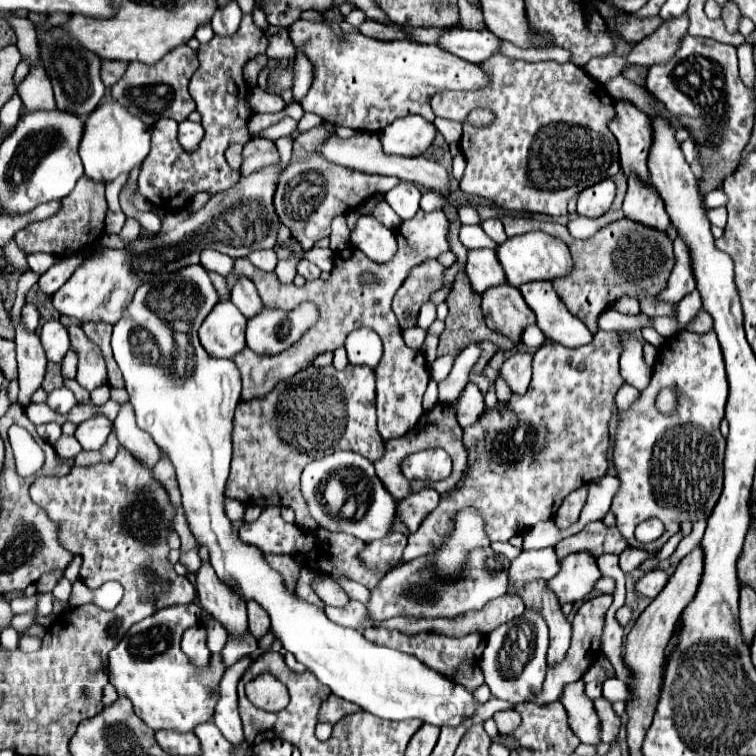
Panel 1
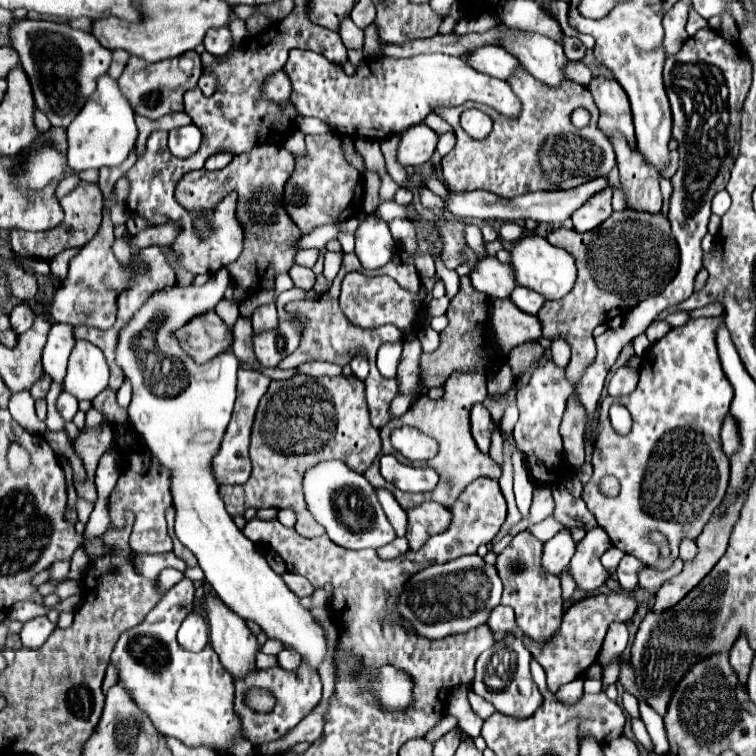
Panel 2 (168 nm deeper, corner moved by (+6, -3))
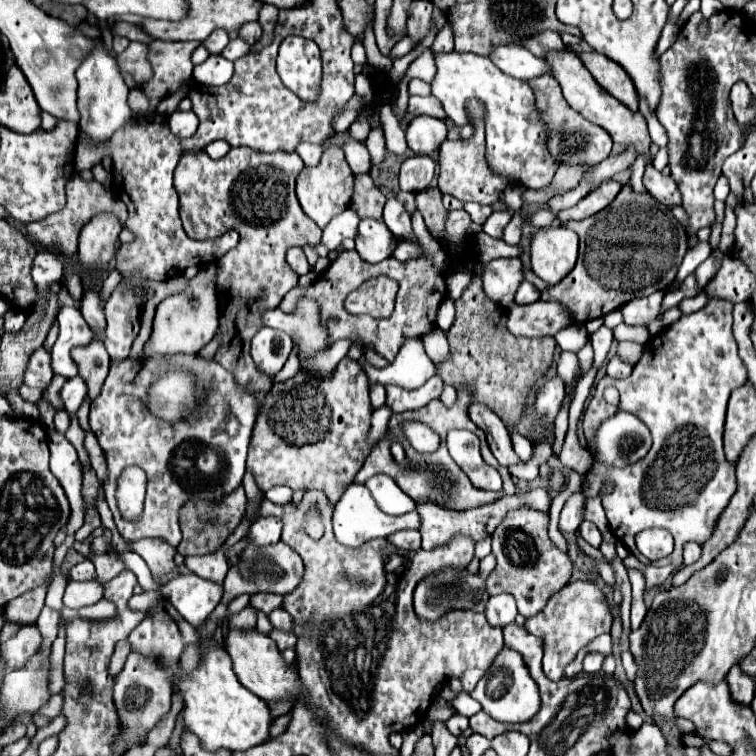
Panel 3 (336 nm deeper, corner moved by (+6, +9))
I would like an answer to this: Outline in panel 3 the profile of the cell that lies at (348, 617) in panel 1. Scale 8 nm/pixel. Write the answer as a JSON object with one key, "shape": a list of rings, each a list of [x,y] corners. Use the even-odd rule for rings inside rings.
{"shape":[[[510,594],[492,596],[492,598],[486,602],[484,614],[486,614],[486,620],[488,620],[492,626],[504,628],[506,624],[514,622],[514,618],[518,616],[514,596],[510,596]]]}

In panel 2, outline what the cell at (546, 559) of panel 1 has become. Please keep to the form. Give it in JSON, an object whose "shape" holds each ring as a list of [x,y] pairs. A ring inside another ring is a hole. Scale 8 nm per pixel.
{"shape":[[[562,530],[544,544],[542,568],[546,568],[546,572],[552,572],[554,576],[560,576],[560,572],[570,564],[574,552],[576,552],[576,542],[572,540],[570,532]]]}

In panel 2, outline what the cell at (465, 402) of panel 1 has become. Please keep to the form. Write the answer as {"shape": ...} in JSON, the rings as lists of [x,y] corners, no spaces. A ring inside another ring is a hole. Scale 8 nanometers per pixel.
{"shape":[[[474,404],[472,412],[470,412],[470,428],[472,428],[472,436],[478,444],[478,448],[488,454],[490,448],[490,430],[492,430],[492,418],[488,414],[488,410],[482,404]]]}

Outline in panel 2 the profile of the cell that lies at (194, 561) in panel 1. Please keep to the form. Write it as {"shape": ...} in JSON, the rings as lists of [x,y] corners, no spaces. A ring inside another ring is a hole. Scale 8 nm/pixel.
{"shape":[[[182,578],[166,592],[144,622],[122,632],[110,662],[118,668],[122,688],[126,688],[130,698],[146,712],[162,736],[174,736],[186,746],[220,748],[226,752],[232,738],[242,736],[240,720],[232,710],[234,678],[222,668],[222,662],[214,656],[214,648],[204,648],[194,654],[178,646],[176,632],[192,608],[194,582]]]}

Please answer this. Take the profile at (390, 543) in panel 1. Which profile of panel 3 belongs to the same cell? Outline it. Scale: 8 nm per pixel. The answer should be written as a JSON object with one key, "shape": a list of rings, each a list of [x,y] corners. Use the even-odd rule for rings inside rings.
{"shape":[[[402,530],[396,532],[392,536],[388,536],[388,540],[404,550],[418,550],[420,548],[420,532],[418,530]]]}

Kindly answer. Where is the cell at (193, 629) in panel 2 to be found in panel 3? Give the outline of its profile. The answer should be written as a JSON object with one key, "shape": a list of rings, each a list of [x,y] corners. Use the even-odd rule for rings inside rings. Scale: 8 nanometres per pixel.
{"shape":[[[178,574],[160,586],[162,596],[192,624],[202,624],[222,598],[222,584],[196,574]]]}

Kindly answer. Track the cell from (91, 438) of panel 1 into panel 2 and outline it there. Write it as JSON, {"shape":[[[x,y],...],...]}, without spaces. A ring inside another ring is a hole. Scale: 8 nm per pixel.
{"shape":[[[102,422],[100,426],[94,426],[94,428],[82,428],[80,434],[76,436],[72,448],[78,454],[78,458],[82,458],[87,475],[91,478],[95,478],[98,460],[110,448],[112,440],[114,440],[114,434],[108,422]]]}

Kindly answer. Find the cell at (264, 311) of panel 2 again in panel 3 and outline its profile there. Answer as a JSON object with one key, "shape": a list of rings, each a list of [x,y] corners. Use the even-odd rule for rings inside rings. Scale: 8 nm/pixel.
{"shape":[[[302,298],[296,304],[296,312],[282,312],[280,308],[268,310],[264,314],[264,324],[276,330],[284,330],[294,346],[296,346],[296,354],[300,360],[300,370],[318,376],[320,380],[330,380],[332,372],[322,372],[316,368],[304,368],[302,362],[304,360],[312,360],[318,352],[324,352],[330,348],[330,336],[326,332],[326,328],[320,322],[320,306],[316,300],[312,298]]]}

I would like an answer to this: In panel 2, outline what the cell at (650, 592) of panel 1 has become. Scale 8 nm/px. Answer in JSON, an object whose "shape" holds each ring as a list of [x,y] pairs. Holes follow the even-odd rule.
{"shape":[[[614,592],[614,594],[598,594],[598,596],[588,596],[576,604],[572,604],[564,618],[562,618],[562,626],[558,630],[558,634],[554,636],[554,640],[546,646],[538,646],[536,642],[532,642],[530,638],[526,640],[528,650],[532,652],[534,660],[538,660],[538,664],[544,668],[546,672],[546,680],[548,680],[548,688],[550,692],[556,692],[562,684],[576,680],[584,670],[588,670],[594,662],[596,656],[602,648],[602,640],[606,636],[608,626],[614,620],[626,622],[630,620],[636,610],[640,606],[640,600],[636,598],[636,594],[630,592]]]}

